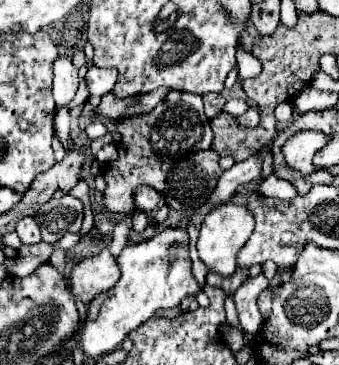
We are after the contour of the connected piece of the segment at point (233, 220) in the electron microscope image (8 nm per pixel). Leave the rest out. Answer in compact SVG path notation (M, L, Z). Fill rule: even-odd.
M224 203L222 207L208 213L202 221L200 239L198 239L198 253L202 263L208 267L208 271L218 273L222 277L230 277L236 271L236 253L248 241L252 229L254 229L254 217L246 207Z

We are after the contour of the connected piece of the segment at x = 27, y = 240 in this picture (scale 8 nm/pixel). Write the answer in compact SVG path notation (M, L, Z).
M26 217L26 219L20 219L18 227L16 227L16 233L20 237L20 241L24 245L32 245L32 243L40 243L42 237L40 237L40 229L34 221L34 217Z

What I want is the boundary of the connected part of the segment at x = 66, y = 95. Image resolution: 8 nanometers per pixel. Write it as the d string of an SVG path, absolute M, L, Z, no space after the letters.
M68 57L54 61L54 101L58 107L68 105L78 89L78 71Z

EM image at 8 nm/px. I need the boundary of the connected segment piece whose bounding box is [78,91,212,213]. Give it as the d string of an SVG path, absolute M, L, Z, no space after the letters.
M170 91L156 109L132 117L122 119L104 119L102 115L96 115L96 107L100 105L100 99L88 99L84 103L84 109L78 117L78 127L88 127L88 123L100 121L106 125L110 133L120 133L122 139L118 145L118 159L110 163L110 167L104 171L106 189L102 193L104 197L104 209L110 213L132 213L134 201L132 191L142 185L150 185L158 191L164 189L166 173L170 165L180 159L180 155L196 153L202 149L210 149L212 145L212 129L208 123L208 117L204 115L204 105L200 95L182 93L182 91Z

